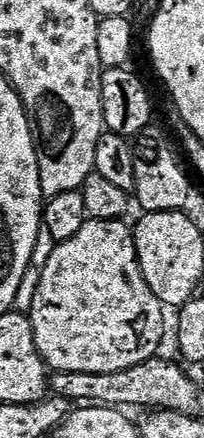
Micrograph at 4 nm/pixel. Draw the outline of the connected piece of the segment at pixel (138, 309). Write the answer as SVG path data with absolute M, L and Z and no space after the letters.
M85 220L72 238L54 246L56 249L47 257L47 266L42 266L29 316L37 351L48 370L101 375L135 367L137 363L150 361L160 352L165 306L153 291L149 291L149 283L145 283L141 275L132 226L123 224L127 223L122 220Z

